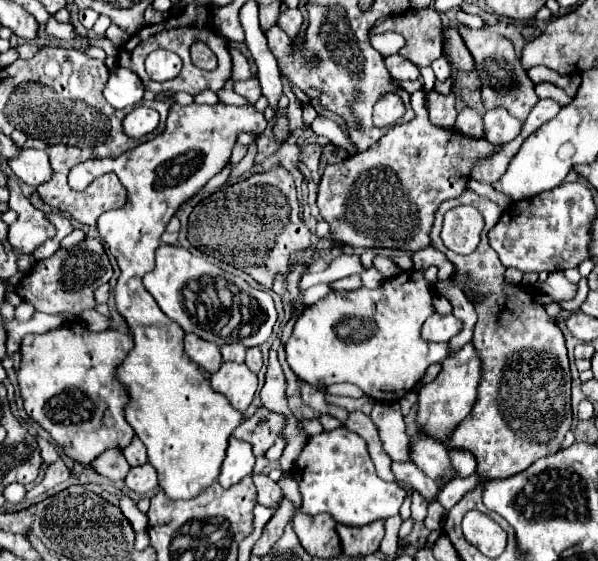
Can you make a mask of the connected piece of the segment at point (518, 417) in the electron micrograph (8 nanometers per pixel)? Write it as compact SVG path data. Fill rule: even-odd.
M465 190L459 198L447 200L439 206L439 210L435 214L433 230L431 230L433 248L443 252L455 266L451 282L455 286L459 286L461 290L471 292L471 296L467 296L467 298L471 300L471 304L475 306L475 312L477 312L477 324L475 324L471 342L475 344L479 360L481 360L481 384L477 386L477 400L473 404L473 410L457 426L457 430L455 430L451 442L449 442L449 448L463 448L463 450L473 452L475 458L477 458L477 472L483 476L483 480L513 476L513 474L525 470L537 458L543 458L547 454L557 452L563 436L572 426L573 418L570 404L572 378L569 371L565 336L563 336L561 328L557 326L557 322L551 316L547 316L545 306L535 300L537 298L535 292L529 290L529 294L525 296L521 286L513 286L505 280L505 266L499 262L497 254L493 252L493 248L487 242L487 232L497 224L499 218L501 218L501 210L497 208L497 204L493 204L485 196L475 194L473 190ZM461 204L475 206L481 212L483 220L485 220L485 228L481 232L481 242L479 242L477 250L471 252L469 256L461 256L461 254L455 254L455 252L447 250L441 236L439 236L446 211L457 208ZM505 290L519 290L521 300L509 296Z

